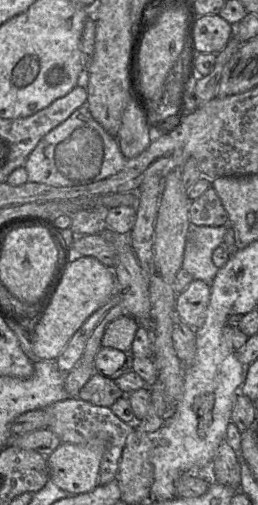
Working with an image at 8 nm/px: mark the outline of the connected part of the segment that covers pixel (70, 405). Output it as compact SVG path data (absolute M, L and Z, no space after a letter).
M68 398L42 409L50 416L50 425L44 429L50 429L55 433L61 443L84 445L92 439L104 440L105 451L101 458L98 484L103 486L116 478L122 452L133 432L134 424L122 422L109 407L94 406L79 398Z

